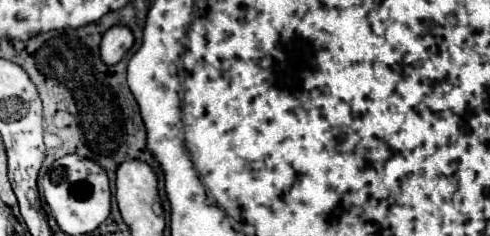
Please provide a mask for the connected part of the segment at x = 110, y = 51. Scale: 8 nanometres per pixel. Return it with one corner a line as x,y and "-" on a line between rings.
116,25
112,29
108,29
102,37
102,45
100,45
100,55
102,55
102,61
106,65
114,65
118,63
126,51
134,45
134,35
128,27
124,25

